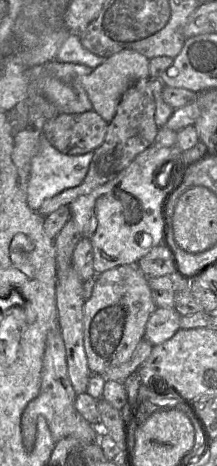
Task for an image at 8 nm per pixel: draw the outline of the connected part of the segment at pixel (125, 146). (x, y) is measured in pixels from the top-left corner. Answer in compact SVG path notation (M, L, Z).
M150 77L139 79L123 93L115 116L108 123L103 143L93 151L93 158L82 183L46 199L37 210L40 215L45 217L61 206L69 206L78 197L87 195L113 180L137 155L154 144L159 127L154 118L155 101L150 87L151 80Z

